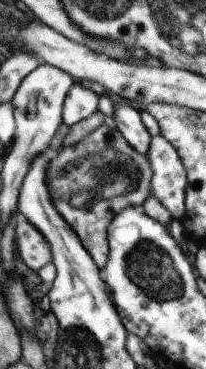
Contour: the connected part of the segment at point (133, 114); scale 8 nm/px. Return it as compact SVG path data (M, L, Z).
M129 103L114 104L113 115L116 129L125 137L125 141L143 155L147 155L151 135L142 123L140 108Z

